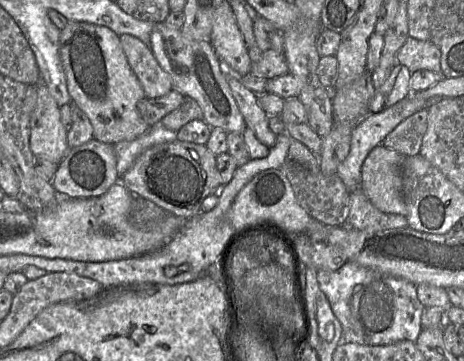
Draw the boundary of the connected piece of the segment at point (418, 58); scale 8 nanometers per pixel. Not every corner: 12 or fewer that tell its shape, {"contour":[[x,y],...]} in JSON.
{"contour":[[408,37],[396,62],[412,73],[441,72],[441,51]]}

